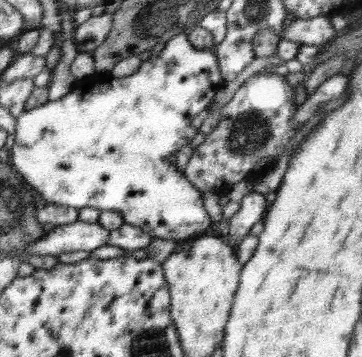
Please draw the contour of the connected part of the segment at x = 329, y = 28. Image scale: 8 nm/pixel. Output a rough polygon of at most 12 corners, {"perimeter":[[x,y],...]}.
{"perimeter":[[329,16],[286,22],[281,39],[319,46],[337,34]]}

